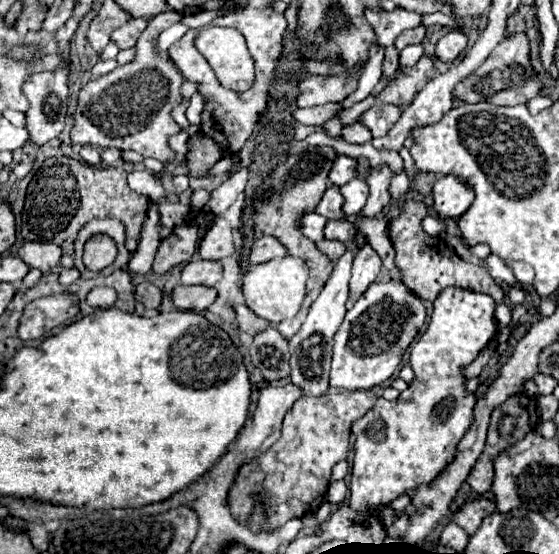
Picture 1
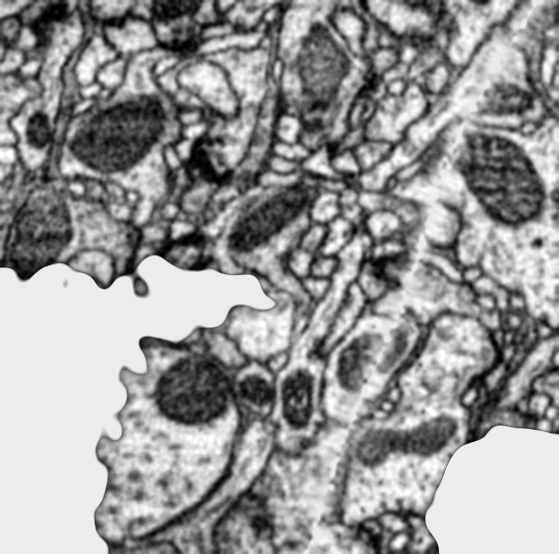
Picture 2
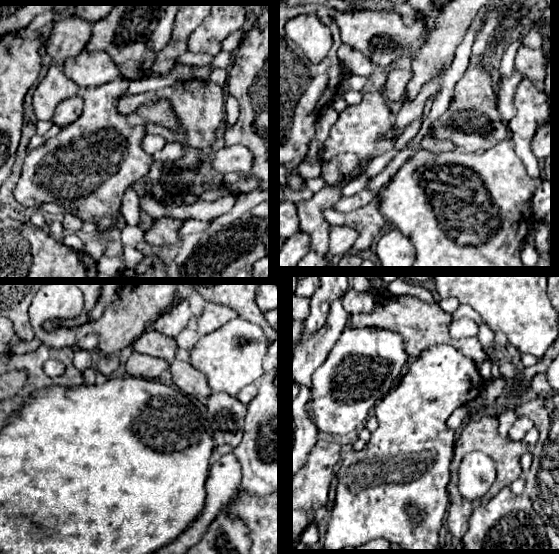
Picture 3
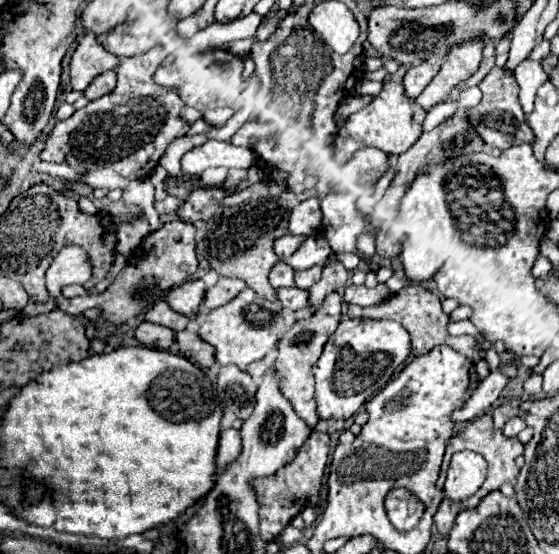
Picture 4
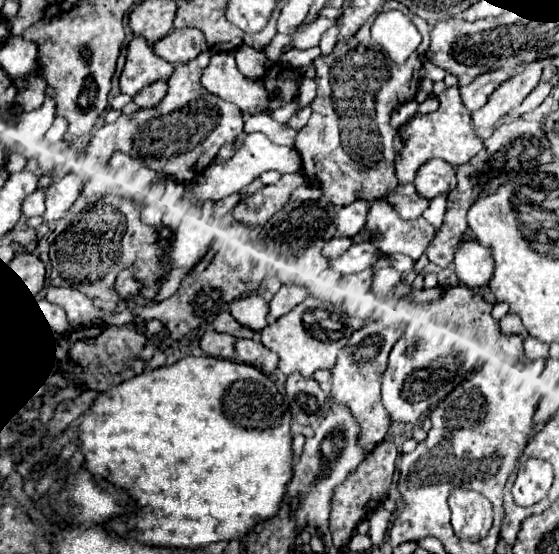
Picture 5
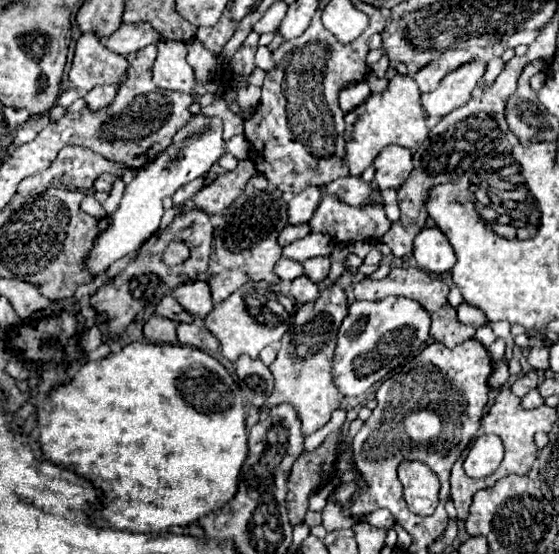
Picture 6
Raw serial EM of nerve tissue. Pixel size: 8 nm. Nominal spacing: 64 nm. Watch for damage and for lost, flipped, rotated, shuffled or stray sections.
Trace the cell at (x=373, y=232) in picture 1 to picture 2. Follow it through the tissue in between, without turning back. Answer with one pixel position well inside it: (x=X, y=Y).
(x=375, y=283)

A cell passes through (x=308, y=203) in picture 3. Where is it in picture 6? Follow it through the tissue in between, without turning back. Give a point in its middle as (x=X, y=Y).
(x=344, y=224)

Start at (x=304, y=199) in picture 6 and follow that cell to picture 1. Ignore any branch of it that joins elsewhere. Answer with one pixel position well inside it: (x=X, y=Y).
(x=345, y=169)

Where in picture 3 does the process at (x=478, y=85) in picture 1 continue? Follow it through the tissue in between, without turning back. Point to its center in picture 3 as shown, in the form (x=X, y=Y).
(x=473, y=122)

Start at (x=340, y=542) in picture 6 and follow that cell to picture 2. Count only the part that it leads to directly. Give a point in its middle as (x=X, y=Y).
(x=413, y=462)

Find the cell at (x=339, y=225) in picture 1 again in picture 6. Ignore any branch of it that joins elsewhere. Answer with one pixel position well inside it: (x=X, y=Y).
(x=317, y=268)

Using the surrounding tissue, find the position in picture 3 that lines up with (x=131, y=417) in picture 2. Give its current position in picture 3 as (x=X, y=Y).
(x=102, y=450)

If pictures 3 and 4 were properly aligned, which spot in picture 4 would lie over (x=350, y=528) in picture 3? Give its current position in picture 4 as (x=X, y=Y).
(x=337, y=521)

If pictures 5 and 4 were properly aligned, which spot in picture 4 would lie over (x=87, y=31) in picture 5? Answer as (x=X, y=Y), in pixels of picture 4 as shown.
(x=38, y=27)

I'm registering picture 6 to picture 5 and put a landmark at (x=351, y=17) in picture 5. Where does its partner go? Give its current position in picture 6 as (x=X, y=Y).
(x=300, y=4)

